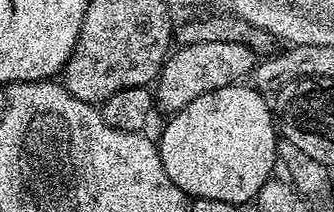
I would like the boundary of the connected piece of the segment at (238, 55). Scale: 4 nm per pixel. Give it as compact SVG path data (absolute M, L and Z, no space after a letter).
M211 40L211 44L178 45L166 58L161 73L155 83L155 102L168 112L176 112L187 108L191 100L203 96L207 92L215 92L215 88L236 86L252 75L254 66L259 61L258 55L243 44L223 44L220 40Z

